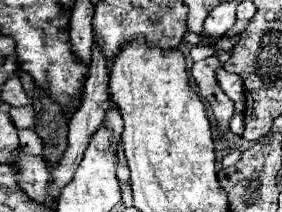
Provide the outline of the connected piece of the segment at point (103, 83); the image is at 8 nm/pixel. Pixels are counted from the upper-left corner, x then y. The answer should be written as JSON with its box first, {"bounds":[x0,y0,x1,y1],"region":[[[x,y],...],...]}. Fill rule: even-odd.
{"bounds":[49,42,109,196],"region":[[[95,42],[93,44],[93,58],[91,58],[91,68],[89,68],[89,78],[85,82],[85,98],[81,102],[81,108],[69,120],[69,146],[67,146],[67,152],[61,158],[61,162],[55,168],[51,168],[51,176],[53,176],[53,182],[49,186],[51,196],[57,196],[61,192],[61,188],[73,178],[73,174],[75,174],[81,158],[83,158],[83,152],[89,144],[89,138],[93,136],[93,130],[97,130],[103,124],[105,112],[109,110],[107,84],[109,84],[109,70],[107,70],[107,64],[105,64],[105,56],[101,56],[101,48],[97,48],[97,42]]]}

